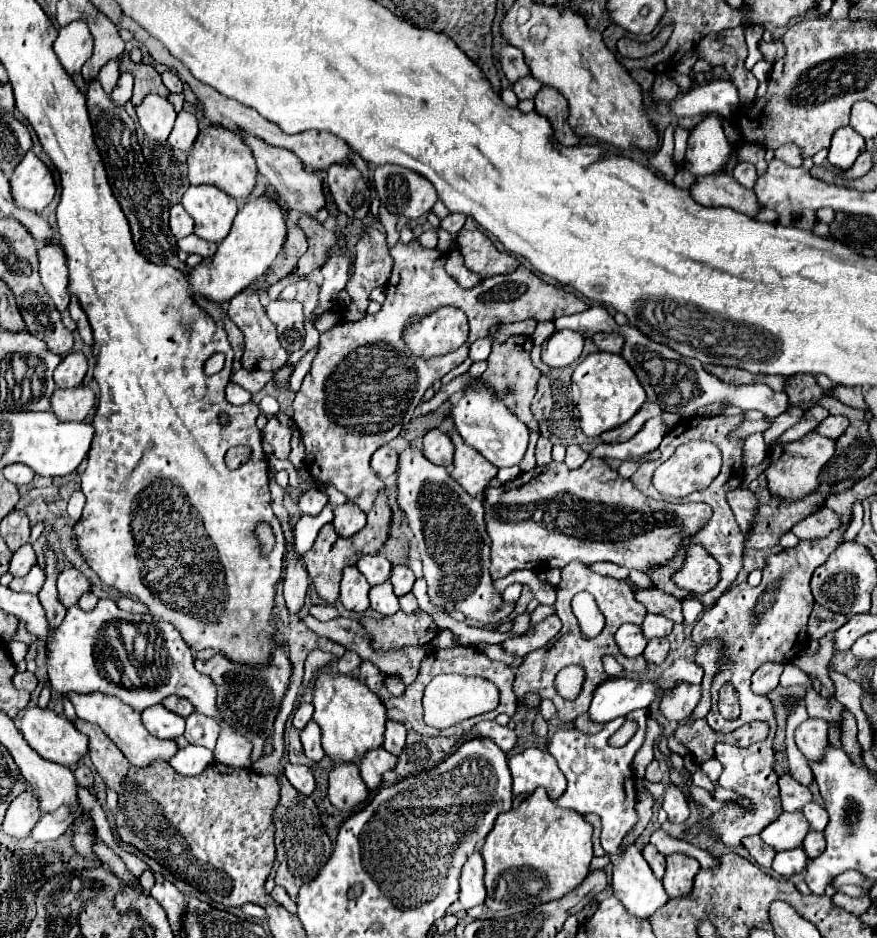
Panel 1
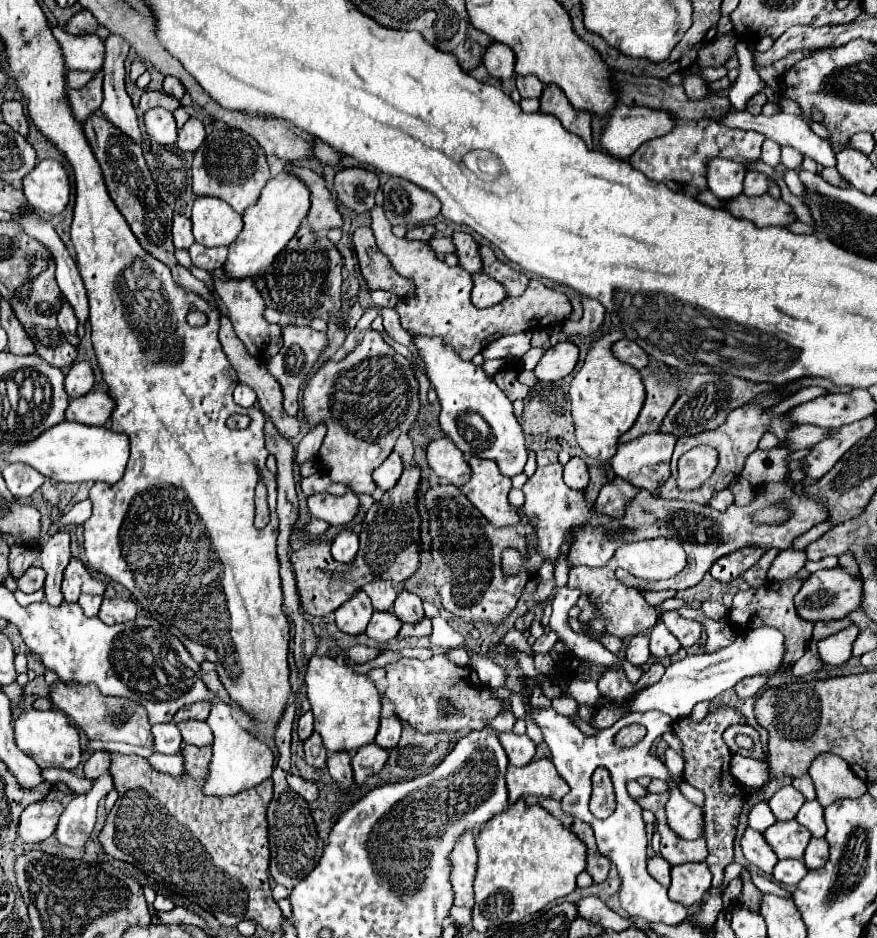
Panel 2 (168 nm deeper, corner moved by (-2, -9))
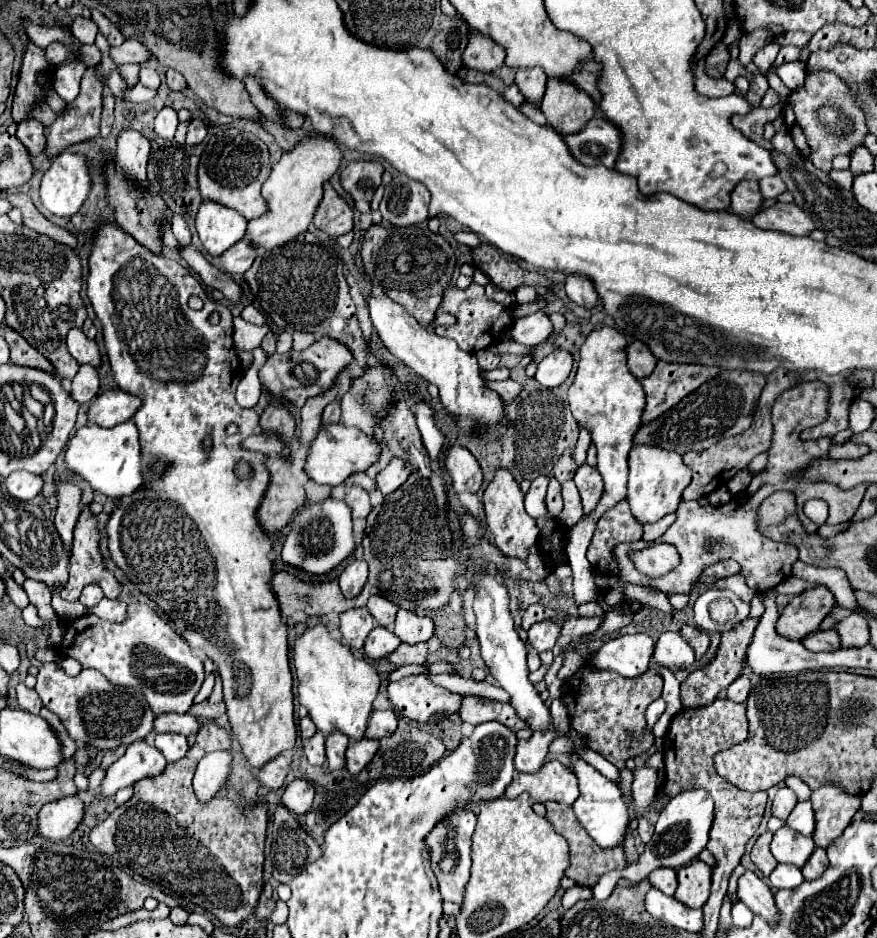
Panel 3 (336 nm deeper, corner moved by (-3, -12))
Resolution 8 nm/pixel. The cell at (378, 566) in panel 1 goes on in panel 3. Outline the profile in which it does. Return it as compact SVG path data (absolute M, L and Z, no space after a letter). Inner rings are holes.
M372 595L368 599L368 605L366 607L372 613L372 617L378 621L378 625L392 627L394 617L396 617L396 611L398 611L398 607L392 601L388 601L388 599L380 597L380 595Z

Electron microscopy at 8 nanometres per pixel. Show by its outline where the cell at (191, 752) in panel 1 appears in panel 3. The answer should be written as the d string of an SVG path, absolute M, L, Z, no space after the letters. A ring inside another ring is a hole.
M150 741L132 743L126 753L106 769L106 777L100 783L100 793L102 797L112 797L118 789L132 785L136 779L160 775L164 767L164 755L160 755Z

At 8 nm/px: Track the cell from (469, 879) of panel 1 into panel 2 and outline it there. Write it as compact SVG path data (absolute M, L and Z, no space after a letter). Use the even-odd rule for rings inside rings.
M471 830L463 832L463 836L455 842L455 848L449 854L451 862L451 886L455 894L455 906L473 908L473 876L477 866L475 852L475 836Z

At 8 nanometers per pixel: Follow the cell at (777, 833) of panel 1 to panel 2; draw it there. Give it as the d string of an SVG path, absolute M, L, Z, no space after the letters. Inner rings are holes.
M795 820L775 822L771 828L765 830L763 836L781 860L783 858L803 858L803 852L811 840L811 832L807 832L807 828L803 828Z

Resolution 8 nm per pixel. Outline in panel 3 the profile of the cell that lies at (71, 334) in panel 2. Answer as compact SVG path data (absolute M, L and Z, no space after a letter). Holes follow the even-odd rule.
M76 327L70 329L66 341L68 341L68 351L70 351L70 355L72 355L74 359L78 359L78 363L88 363L88 365L98 367L98 363L100 363L100 351L98 351L96 343L90 341L90 339L82 333L82 329L76 329Z

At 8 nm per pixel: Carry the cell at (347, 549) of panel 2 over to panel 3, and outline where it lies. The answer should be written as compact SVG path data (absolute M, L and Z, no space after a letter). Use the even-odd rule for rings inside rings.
M352 559L340 575L340 589L346 597L356 597L362 591L362 585L368 577L368 565L364 559Z

